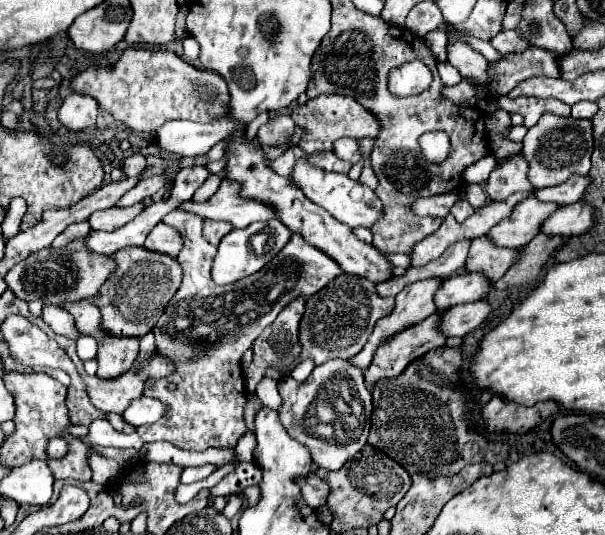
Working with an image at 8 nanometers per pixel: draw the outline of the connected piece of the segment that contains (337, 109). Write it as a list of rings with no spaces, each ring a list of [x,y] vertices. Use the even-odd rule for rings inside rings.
[[[320,95],[316,99],[310,99],[304,107],[296,107],[292,113],[292,119],[306,129],[306,135],[298,143],[300,149],[306,153],[320,153],[320,151],[330,151],[332,143],[340,137],[378,137],[380,133],[380,121],[376,121],[376,115],[370,109],[364,109],[356,99],[346,97],[346,95]]]

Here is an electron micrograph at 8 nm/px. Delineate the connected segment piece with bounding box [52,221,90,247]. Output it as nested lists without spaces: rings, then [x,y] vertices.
[[[82,221],[82,223],[76,223],[76,225],[68,225],[52,243],[52,247],[62,247],[66,243],[70,243],[70,239],[80,239],[80,237],[86,237],[90,233],[90,225],[88,221]]]

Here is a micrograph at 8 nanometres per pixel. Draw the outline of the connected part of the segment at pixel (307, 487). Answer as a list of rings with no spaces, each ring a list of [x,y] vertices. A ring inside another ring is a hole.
[[[310,473],[308,477],[304,479],[296,479],[296,483],[300,485],[300,491],[302,491],[302,497],[304,497],[304,503],[308,507],[322,507],[326,505],[326,495],[328,495],[328,485],[316,477],[314,473]]]

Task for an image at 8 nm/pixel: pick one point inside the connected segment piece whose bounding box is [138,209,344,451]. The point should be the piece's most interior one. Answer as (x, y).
(206, 328)

